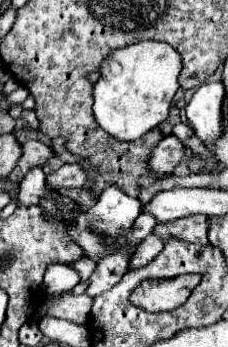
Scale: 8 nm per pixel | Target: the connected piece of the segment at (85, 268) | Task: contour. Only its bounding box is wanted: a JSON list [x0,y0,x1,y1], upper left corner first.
[73,257,93,279]

